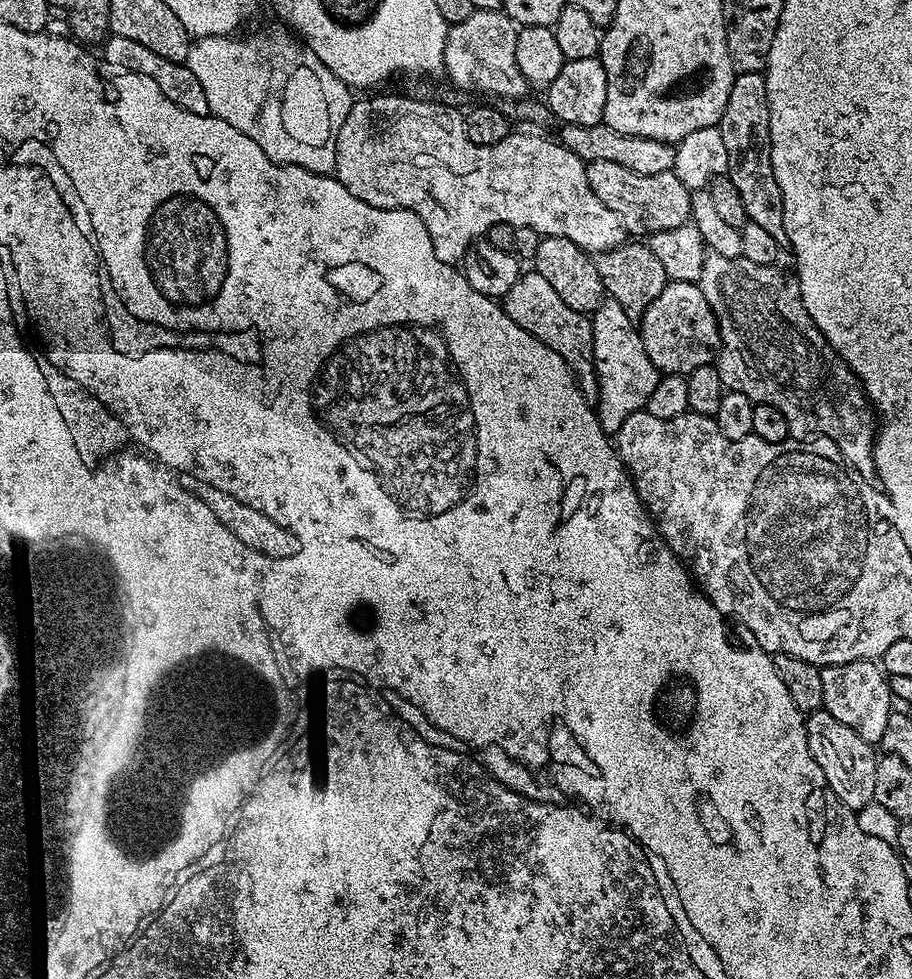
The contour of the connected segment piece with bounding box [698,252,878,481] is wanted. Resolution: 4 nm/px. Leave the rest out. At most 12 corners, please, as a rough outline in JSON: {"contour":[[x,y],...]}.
{"contour":[[705,255],[727,391],[875,481],[878,420],[795,275]]}

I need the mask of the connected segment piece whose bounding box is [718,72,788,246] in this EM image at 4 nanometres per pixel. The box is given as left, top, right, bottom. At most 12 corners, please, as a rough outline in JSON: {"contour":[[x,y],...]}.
{"contour":[[763,72],[736,75],[718,127],[749,221],[787,245]]}

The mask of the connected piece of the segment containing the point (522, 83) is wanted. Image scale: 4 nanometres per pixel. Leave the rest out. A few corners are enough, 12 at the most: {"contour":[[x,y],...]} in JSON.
{"contour":[[474,10],[448,29],[444,66],[464,92],[515,102],[530,89],[517,25]]}

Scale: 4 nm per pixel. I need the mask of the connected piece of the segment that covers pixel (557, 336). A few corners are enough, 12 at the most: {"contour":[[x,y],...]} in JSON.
{"contour":[[525,271],[502,307],[599,397],[592,322]]}

